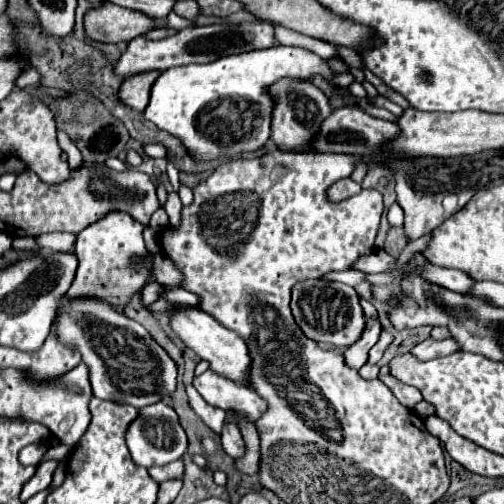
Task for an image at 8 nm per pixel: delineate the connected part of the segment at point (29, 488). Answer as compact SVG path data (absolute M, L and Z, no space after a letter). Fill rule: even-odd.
M44 461L44 463L40 463L38 469L36 469L36 475L24 485L24 489L22 489L22 493L20 493L20 499L22 499L22 501L28 501L32 495L48 489L56 465L58 465L58 461Z

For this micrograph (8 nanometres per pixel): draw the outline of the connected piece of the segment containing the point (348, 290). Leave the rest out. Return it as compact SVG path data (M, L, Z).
M306 279L294 285L292 291L292 313L302 331L318 341L318 343L330 343L336 347L342 345L352 345L362 329L364 329L364 313L358 303L358 293L354 287L336 283L336 281L326 281L326 279Z

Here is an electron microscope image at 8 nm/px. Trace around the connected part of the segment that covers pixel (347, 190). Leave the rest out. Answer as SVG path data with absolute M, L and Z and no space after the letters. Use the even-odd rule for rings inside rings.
M342 179L342 181L336 181L330 189L328 189L328 199L338 203L338 201L344 201L356 193L360 193L360 185L354 183L352 179Z

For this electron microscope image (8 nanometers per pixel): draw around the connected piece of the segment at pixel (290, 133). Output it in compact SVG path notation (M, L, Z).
M292 77L278 79L276 83L270 85L268 93L274 101L272 125L270 125L272 141L284 149L306 149L310 137L314 137L314 133L318 131L322 119L326 119L326 115L330 115L332 111L326 95L318 87L314 87L314 83L306 79L292 79Z

